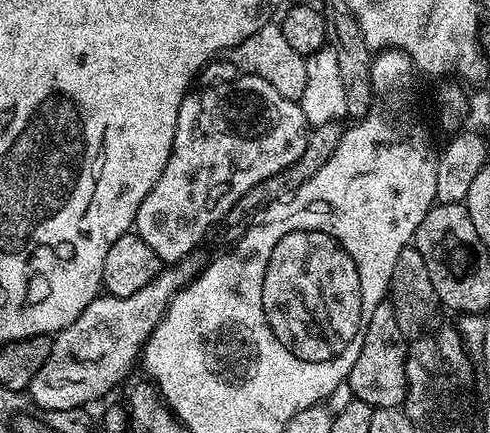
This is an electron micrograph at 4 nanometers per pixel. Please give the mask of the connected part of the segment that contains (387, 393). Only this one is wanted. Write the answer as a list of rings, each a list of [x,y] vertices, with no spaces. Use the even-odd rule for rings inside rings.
[[[384,301],[376,305],[376,313],[372,313],[372,321],[368,325],[368,333],[364,333],[364,345],[360,349],[360,357],[356,357],[356,365],[352,365],[348,388],[353,398],[364,401],[372,408],[401,408],[406,402],[406,348],[408,340],[400,333],[400,325],[396,325],[396,312],[393,303]]]

